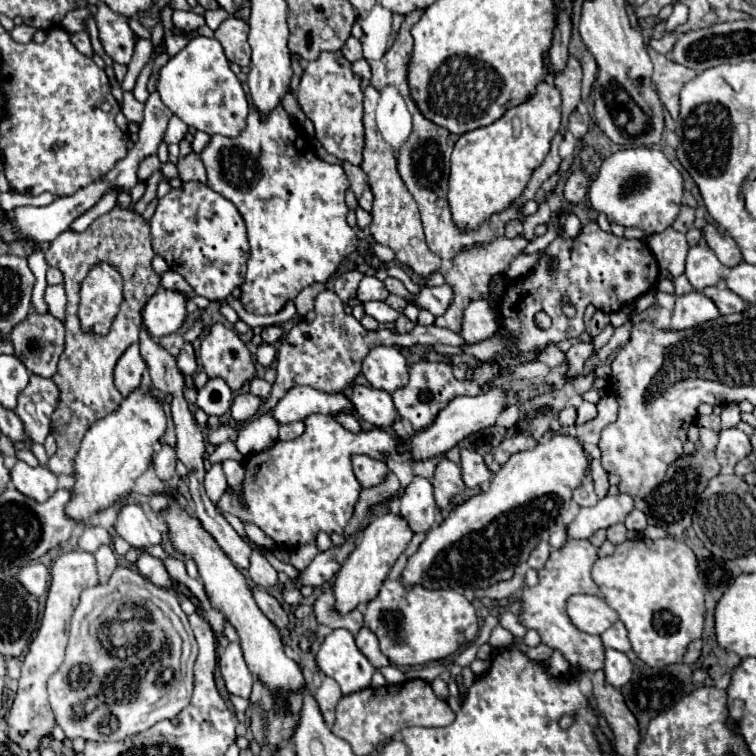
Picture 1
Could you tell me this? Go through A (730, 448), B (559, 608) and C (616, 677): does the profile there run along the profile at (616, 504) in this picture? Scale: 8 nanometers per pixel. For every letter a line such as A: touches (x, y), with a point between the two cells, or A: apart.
A: apart
B: touches (578, 538)
C: apart

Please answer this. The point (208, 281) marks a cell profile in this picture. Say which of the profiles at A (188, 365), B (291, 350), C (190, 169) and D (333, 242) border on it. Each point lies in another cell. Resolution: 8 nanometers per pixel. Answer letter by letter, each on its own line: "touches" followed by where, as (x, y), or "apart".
A: apart
B: apart
C: touches (195, 181)
D: touches (243, 221)

